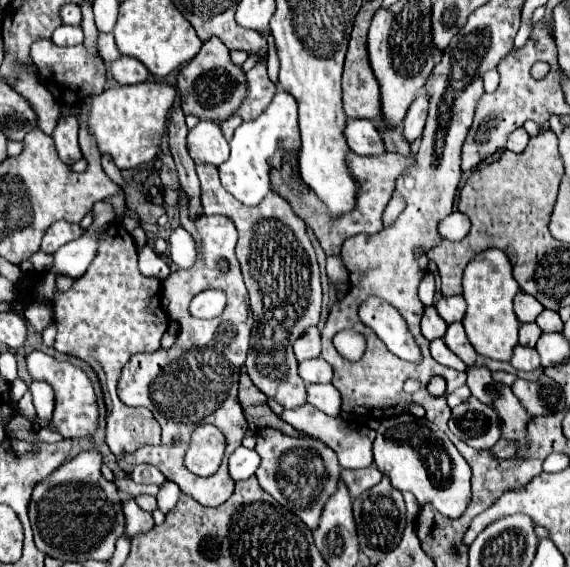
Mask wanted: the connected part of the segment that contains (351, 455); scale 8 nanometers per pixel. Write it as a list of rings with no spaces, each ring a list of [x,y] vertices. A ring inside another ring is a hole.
[[[306,404],[298,410],[284,410],[284,414],[280,416],[284,422],[292,424],[296,430],[302,430],[318,440],[322,440],[324,444],[328,444],[336,456],[342,468],[368,468],[370,464],[374,464],[374,456],[372,456],[372,442],[374,442],[374,430],[370,430],[368,426],[352,426],[350,422],[342,420],[342,418],[332,418],[322,414],[318,408]]]

